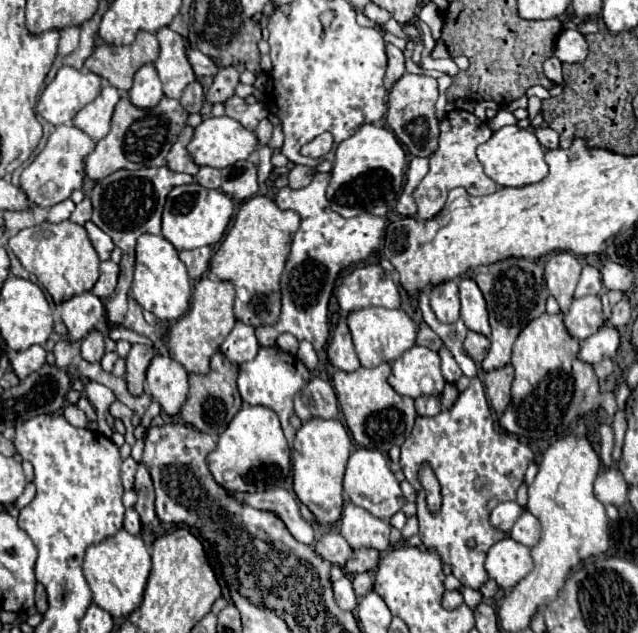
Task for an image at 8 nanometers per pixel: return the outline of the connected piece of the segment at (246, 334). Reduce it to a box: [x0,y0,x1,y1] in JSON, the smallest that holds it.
[221,321,259,365]

